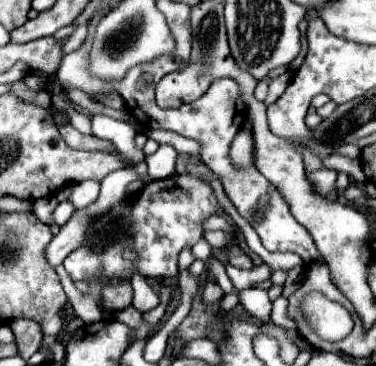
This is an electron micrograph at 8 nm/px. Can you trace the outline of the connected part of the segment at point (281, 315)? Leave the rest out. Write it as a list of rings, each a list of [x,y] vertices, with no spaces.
[[[281,295],[273,301],[273,313],[271,313],[275,325],[285,327],[285,329],[295,329],[295,323],[287,317],[287,299]]]

